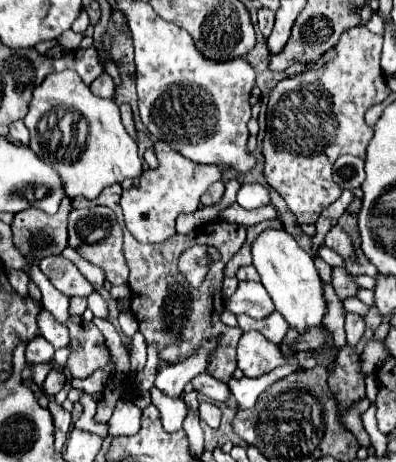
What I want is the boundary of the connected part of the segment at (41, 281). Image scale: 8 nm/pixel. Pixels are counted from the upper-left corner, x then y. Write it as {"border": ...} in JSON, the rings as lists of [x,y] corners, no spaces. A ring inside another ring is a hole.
{"border":[[[33,264],[33,266],[27,268],[27,276],[29,276],[29,278],[37,284],[37,288],[41,290],[41,294],[43,294],[43,298],[41,298],[43,308],[49,310],[59,324],[65,324],[65,326],[67,326],[67,320],[69,320],[69,314],[67,314],[67,296],[61,294],[61,292],[49,282],[49,278],[45,278],[45,274],[37,268],[37,264]]]}

